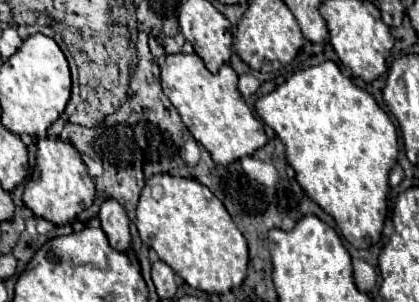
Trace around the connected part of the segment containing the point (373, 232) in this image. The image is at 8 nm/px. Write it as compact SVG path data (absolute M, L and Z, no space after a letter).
M327 60L295 72L285 84L261 96L255 102L255 110L285 144L285 158L293 166L299 186L309 194L311 200L315 200L327 214L335 218L341 234L355 248L369 248L377 244L387 216L389 172L397 162L399 142L395 124L375 102L375 98L355 86L351 78L343 76L335 62Z

